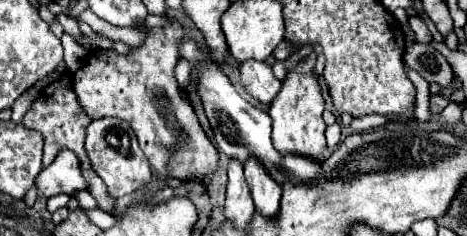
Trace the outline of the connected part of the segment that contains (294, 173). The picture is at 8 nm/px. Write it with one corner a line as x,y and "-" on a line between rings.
188,41
188,43
180,45
180,55
192,63
194,71
200,73
198,93
202,97
206,117
212,125
218,147
230,159
246,163
248,159
254,157
268,171
268,175
272,175
272,179
276,179
278,185
292,183
294,187
298,187
298,185
308,185
310,187
312,183
316,183
324,175
320,159
312,159
312,157
306,157
306,155
292,155
292,153
282,155
280,151
276,151
276,147
272,145
272,137
270,137
272,117
266,111
252,105
246,97
240,97
238,91
234,89
234,85
228,81
228,77
216,65
204,61
204,57
196,49
194,41

